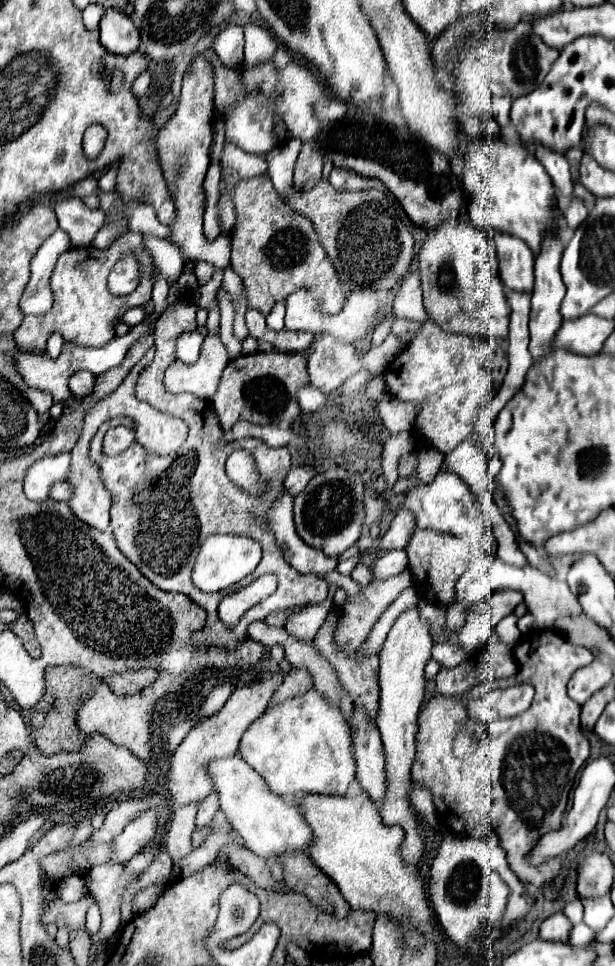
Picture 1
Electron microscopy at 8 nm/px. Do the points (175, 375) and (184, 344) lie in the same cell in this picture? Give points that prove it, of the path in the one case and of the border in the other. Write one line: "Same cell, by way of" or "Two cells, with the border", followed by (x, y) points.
Two cells, with the border (177, 359), (181, 360), (182, 362), (185, 362), (186, 364), (195, 364), (199, 360), (202, 351), (202, 346), (205, 340), (204, 332)

